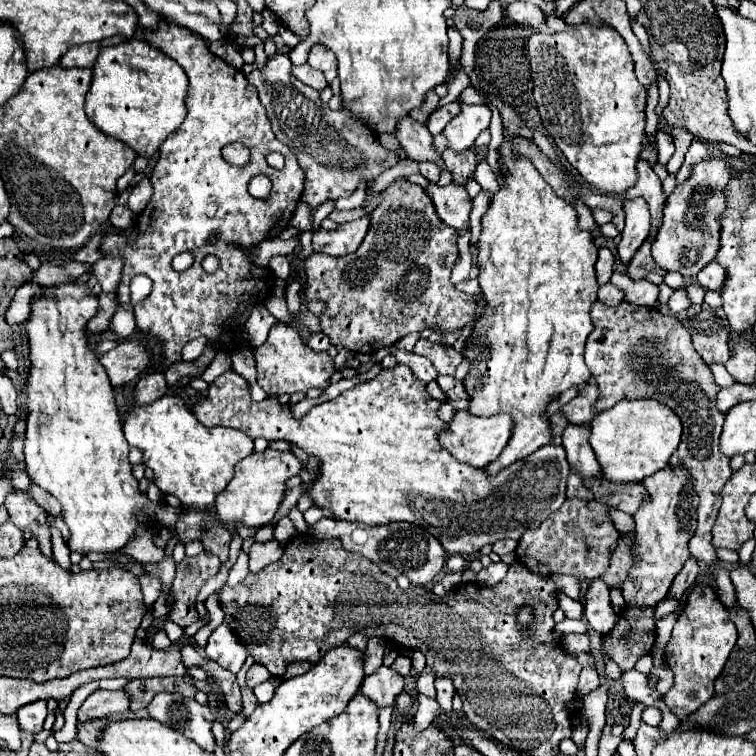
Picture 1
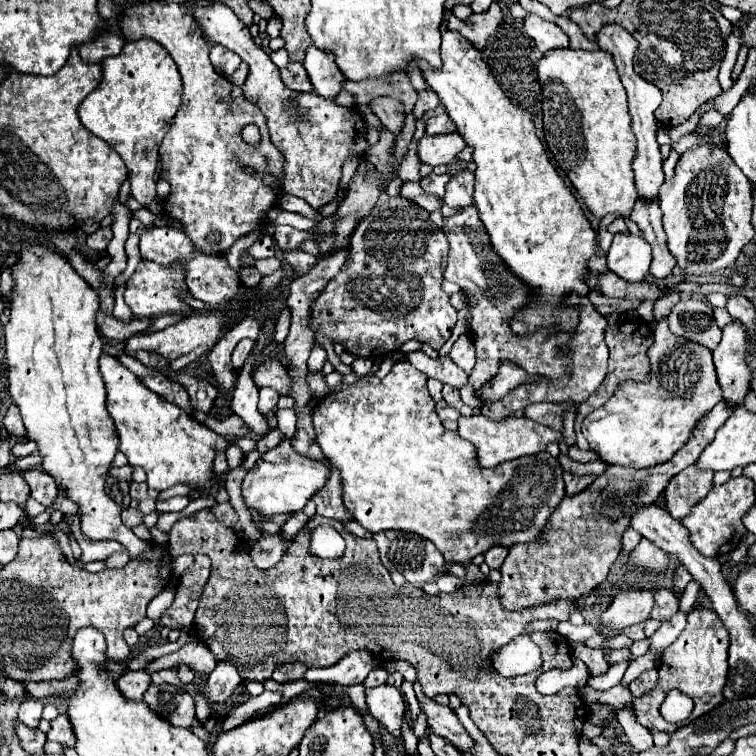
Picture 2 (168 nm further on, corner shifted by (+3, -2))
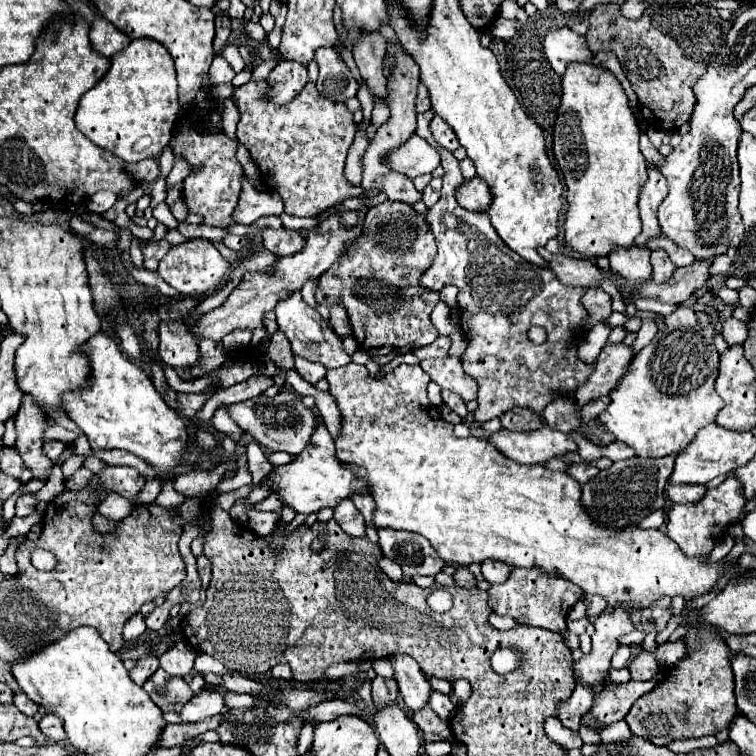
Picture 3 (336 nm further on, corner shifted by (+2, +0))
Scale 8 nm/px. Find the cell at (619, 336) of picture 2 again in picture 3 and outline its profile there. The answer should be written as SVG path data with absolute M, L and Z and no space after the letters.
M624 342L604 344L596 362L596 370L590 376L590 382L586 382L582 390L578 390L578 408L582 410L588 402L606 396L616 386L616 382L626 374L634 356L634 348L626 346Z

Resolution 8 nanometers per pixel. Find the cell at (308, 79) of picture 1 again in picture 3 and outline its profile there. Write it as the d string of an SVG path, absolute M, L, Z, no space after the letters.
M282 60L270 72L268 82L272 88L270 98L274 98L274 102L290 102L308 84L308 68L298 62Z

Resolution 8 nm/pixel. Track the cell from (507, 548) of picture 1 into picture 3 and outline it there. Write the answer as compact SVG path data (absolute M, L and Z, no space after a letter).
M486 560L486 562L482 562L482 574L492 584L504 582L508 578L510 570L512 570L512 566L502 562L502 560Z

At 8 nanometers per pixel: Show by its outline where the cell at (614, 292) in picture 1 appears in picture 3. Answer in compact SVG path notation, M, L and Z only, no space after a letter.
M722 254L713 260L709 270L710 275L726 275L732 264L733 261L727 256L727 254Z

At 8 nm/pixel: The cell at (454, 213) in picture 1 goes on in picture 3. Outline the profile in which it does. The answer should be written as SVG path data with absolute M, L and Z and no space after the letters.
M392 172L386 178L382 178L382 182L378 186L382 186L382 192L390 200L398 200L398 202L406 202L406 204L416 204L422 200L422 192L414 188L414 182L408 176L398 174L398 172Z

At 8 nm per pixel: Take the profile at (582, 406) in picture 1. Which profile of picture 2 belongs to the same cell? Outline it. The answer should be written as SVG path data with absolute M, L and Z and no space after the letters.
M531 404L529 408L525 408L525 418L537 422L537 424L545 424L553 430L561 430L563 428L563 414L565 414L567 406L565 404Z

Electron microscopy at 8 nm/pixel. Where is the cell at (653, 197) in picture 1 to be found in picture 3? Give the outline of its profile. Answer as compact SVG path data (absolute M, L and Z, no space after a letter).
M654 250L650 256L652 262L652 278L654 282L666 282L670 280L670 274L676 270L676 264L668 258L664 250Z

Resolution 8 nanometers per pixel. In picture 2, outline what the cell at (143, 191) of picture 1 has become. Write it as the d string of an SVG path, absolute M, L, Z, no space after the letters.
M155 40L127 42L119 56L101 62L101 84L81 102L77 114L81 124L95 136L103 138L125 160L131 180L131 196L147 206L157 198L159 144L179 108L183 82L169 52Z

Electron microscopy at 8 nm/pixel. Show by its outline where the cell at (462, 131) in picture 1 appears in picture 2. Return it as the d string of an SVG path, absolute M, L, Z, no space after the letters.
M457 132L439 134L439 136L425 134L417 142L417 156L423 164L429 164L429 166L451 164L463 148L465 148L465 140Z

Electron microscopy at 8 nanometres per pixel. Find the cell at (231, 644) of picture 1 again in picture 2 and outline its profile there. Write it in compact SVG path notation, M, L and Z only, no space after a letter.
M217 662L215 670L207 678L205 696L213 706L221 706L233 696L239 684L241 684L241 676L237 674L237 668L229 662Z

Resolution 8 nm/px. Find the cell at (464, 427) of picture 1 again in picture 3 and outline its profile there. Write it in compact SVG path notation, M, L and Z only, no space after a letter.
M548 426L530 432L500 428L498 432L488 432L486 440L494 444L500 454L518 464L542 464L554 456L576 450L576 442L570 438L570 434L550 430Z

